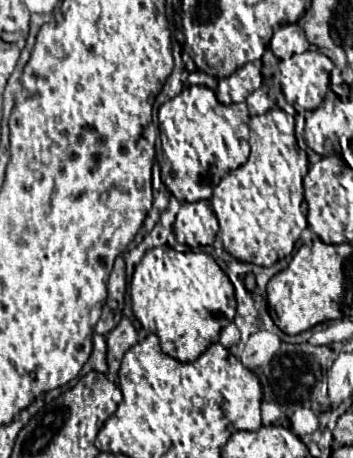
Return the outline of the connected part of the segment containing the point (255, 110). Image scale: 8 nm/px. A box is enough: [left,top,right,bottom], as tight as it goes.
[246,89,275,116]

